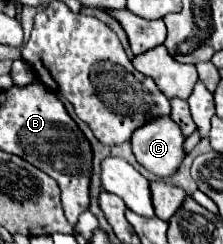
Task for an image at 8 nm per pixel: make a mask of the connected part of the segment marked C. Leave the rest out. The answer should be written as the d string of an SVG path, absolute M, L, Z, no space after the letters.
M155 118L131 138L137 162L159 178L167 178L179 170L185 160L183 144L185 136L171 118Z

